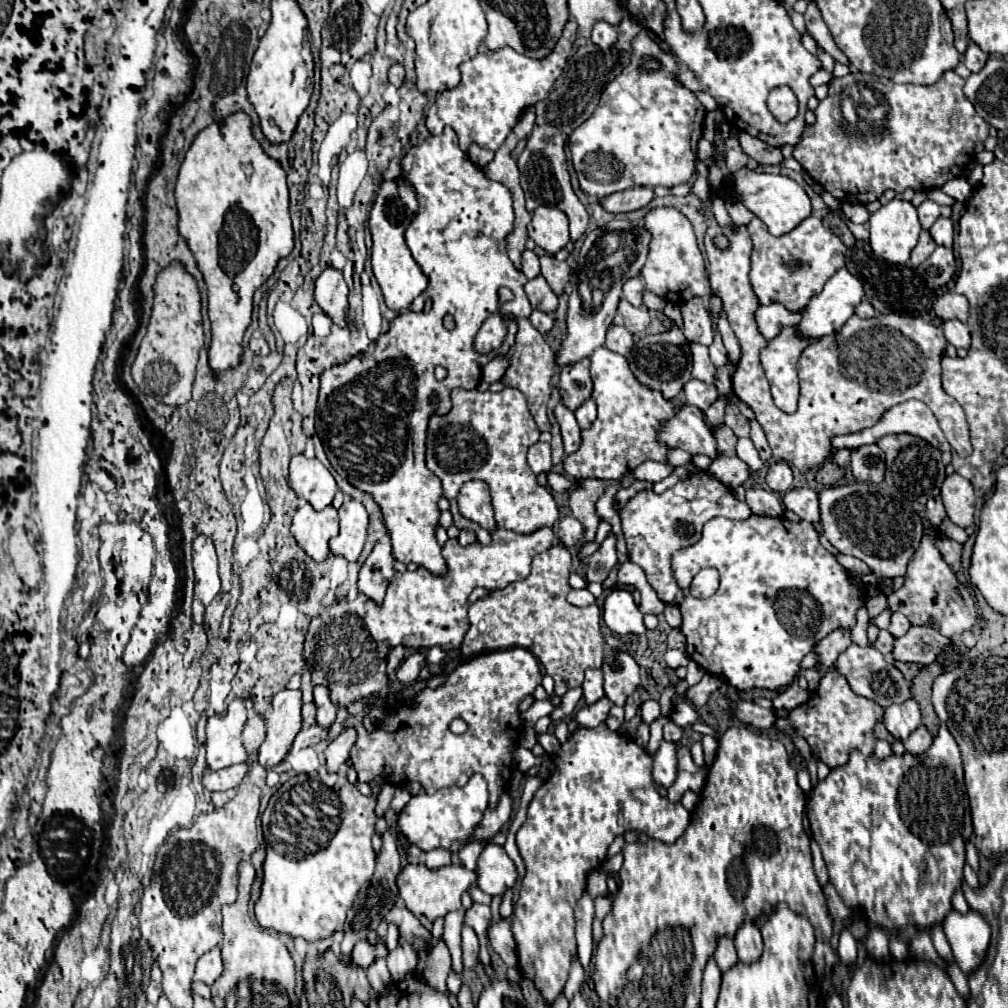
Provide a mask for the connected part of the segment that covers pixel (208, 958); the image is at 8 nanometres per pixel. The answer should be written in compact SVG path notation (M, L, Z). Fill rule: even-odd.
M215 946L213 950L205 952L199 960L197 960L197 968L195 968L195 982L205 982L207 986L211 986L223 972L223 962L221 962L221 954L219 948Z

